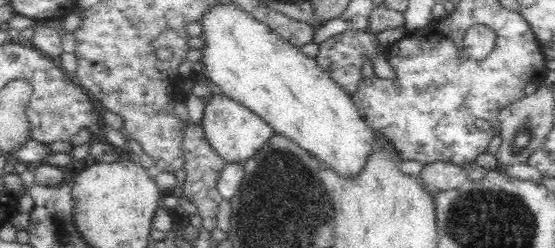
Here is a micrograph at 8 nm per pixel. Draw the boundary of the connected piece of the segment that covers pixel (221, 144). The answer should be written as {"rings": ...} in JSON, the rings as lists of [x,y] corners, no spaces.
{"rings":[[[214,94],[209,99],[204,106],[201,121],[205,138],[225,163],[243,164],[256,153],[256,150],[260,150],[268,140],[271,140],[272,135],[275,135],[274,129],[269,127],[256,113],[224,94]]]}

